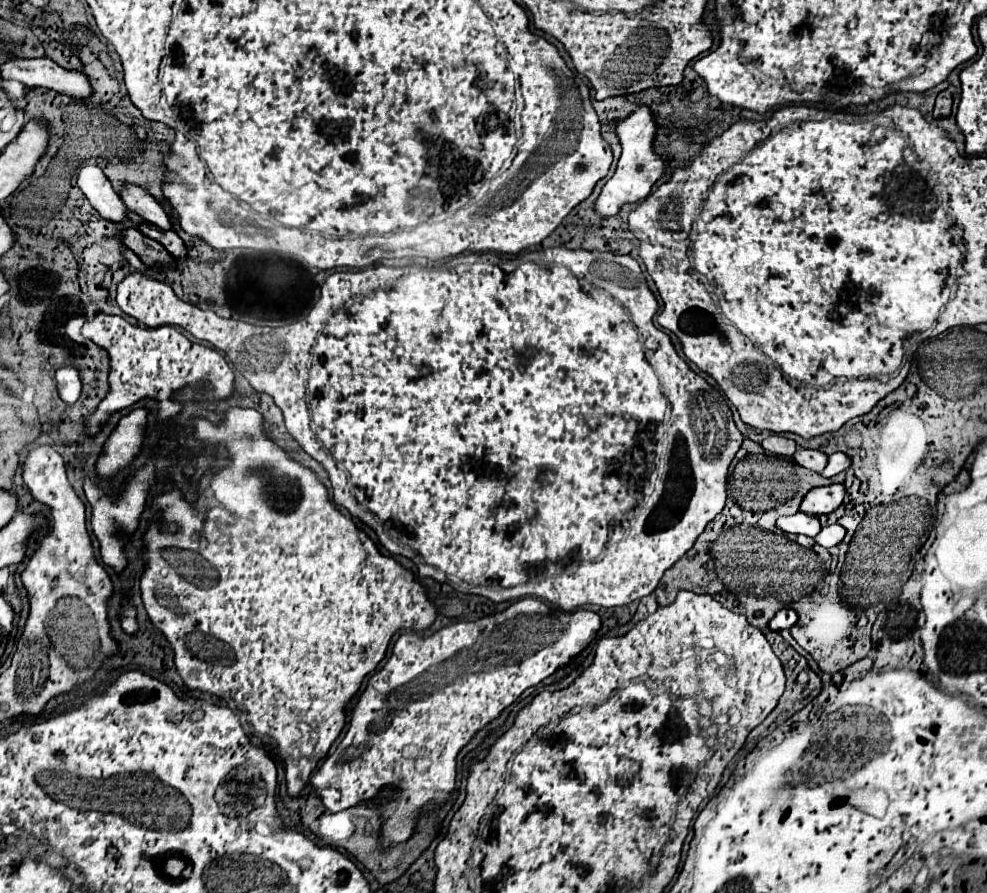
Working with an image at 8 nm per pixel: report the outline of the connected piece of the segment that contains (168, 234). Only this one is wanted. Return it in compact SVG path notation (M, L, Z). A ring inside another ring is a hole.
M143 222L141 226L139 226L139 230L145 234L145 236L149 236L149 238L155 238L157 242L161 242L163 246L165 246L165 250L173 256L173 258L185 258L185 244L183 244L183 240L173 232L173 230L161 230L161 228L157 228L157 226L151 226L149 222Z

